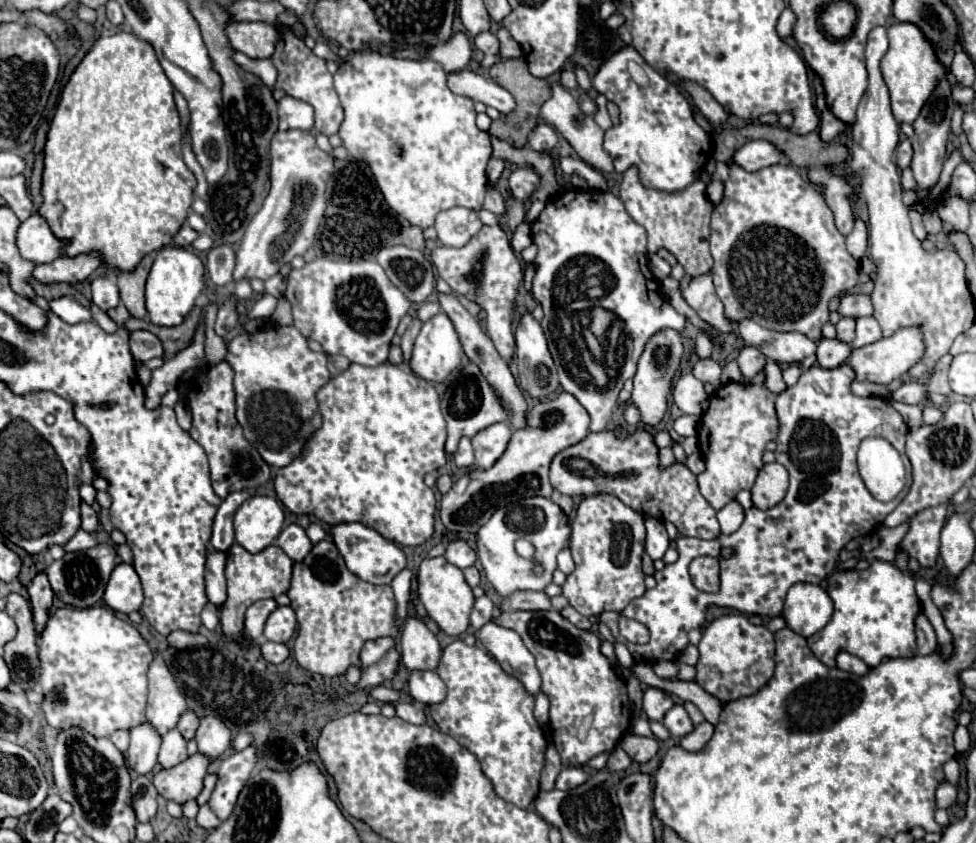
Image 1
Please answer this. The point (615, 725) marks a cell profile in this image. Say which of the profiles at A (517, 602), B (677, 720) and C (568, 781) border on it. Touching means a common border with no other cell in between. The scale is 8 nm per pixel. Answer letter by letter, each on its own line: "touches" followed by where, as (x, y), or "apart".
A: touches (525, 609)
B: apart
C: touches (574, 765)

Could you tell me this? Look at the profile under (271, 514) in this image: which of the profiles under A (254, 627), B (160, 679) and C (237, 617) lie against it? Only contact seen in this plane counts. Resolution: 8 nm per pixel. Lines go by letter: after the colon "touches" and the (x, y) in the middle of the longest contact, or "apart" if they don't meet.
A: apart
B: apart
C: touches (249, 551)

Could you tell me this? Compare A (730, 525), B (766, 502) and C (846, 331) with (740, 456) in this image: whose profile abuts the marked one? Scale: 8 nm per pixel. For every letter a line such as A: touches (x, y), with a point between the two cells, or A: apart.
A: touches (726, 504)
B: touches (756, 476)
C: apart

